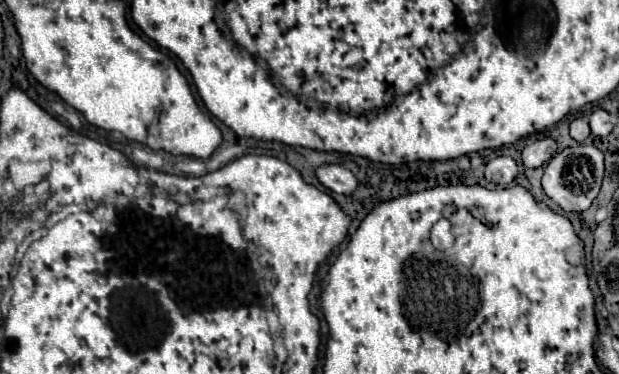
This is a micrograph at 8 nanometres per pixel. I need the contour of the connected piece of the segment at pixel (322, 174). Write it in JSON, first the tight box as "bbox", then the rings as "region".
{"bbox":[317,164,357,196],"region":[[[325,164],[317,168],[317,178],[325,188],[337,194],[347,196],[347,194],[353,194],[357,188],[357,178],[353,176],[353,172],[339,164]]]}

